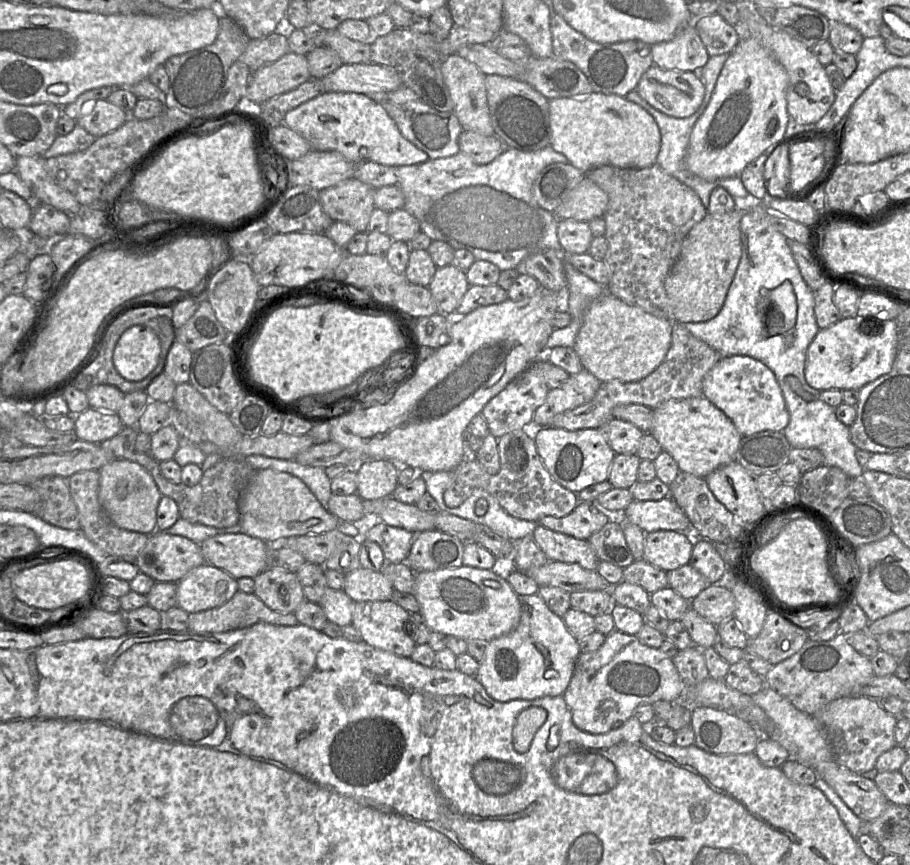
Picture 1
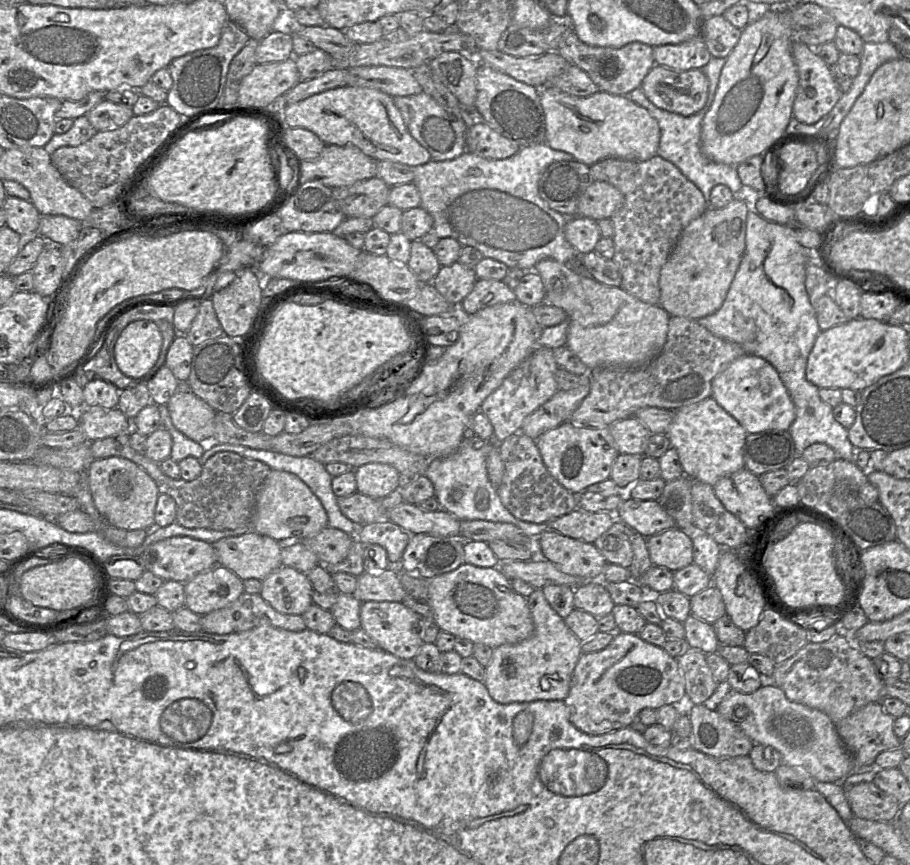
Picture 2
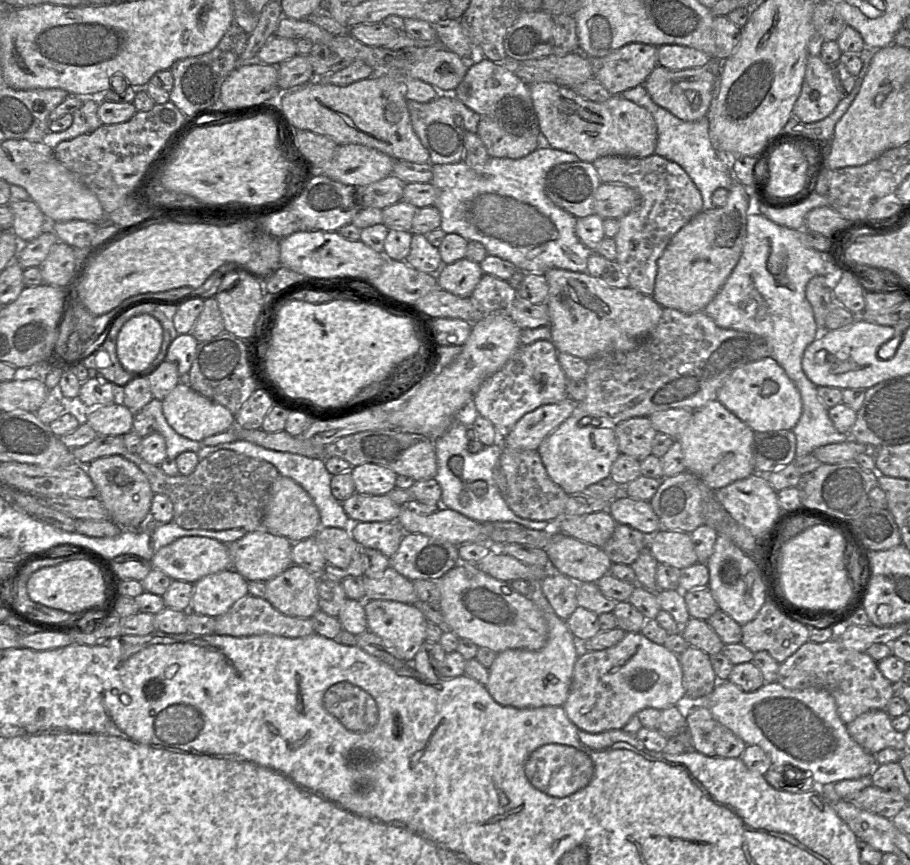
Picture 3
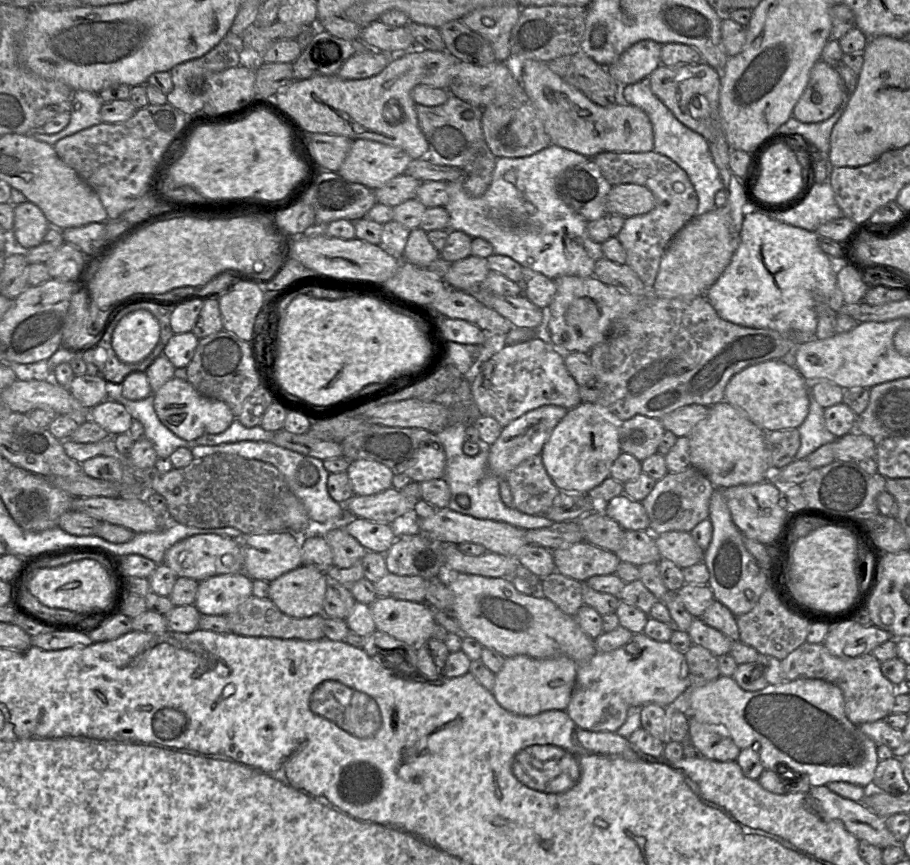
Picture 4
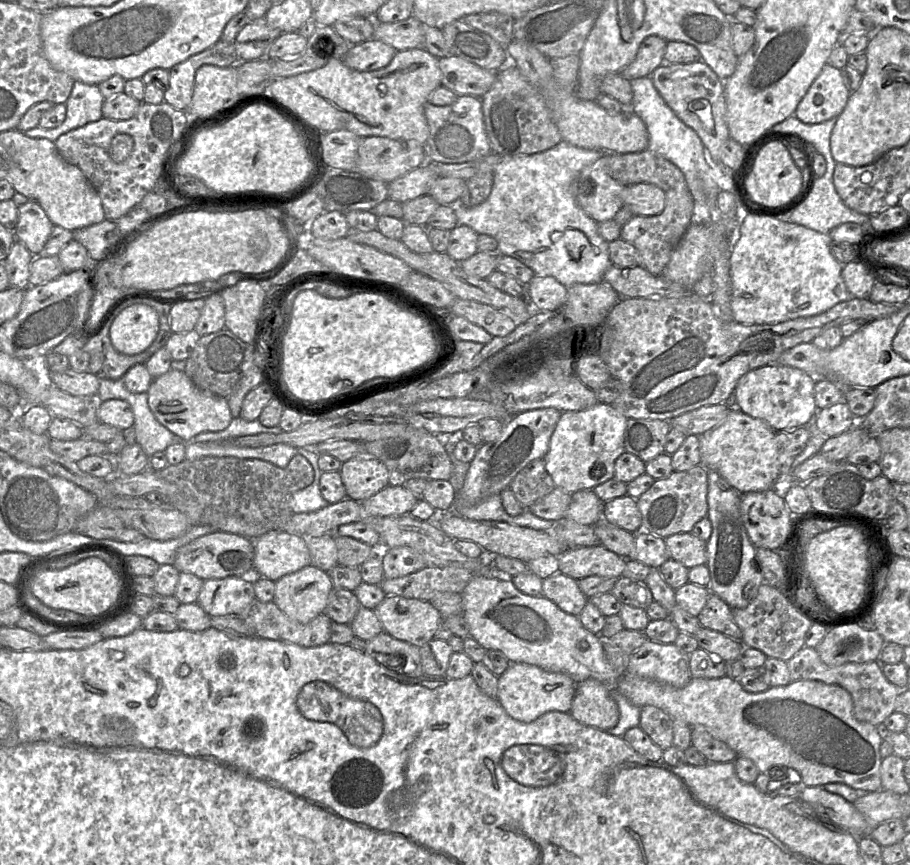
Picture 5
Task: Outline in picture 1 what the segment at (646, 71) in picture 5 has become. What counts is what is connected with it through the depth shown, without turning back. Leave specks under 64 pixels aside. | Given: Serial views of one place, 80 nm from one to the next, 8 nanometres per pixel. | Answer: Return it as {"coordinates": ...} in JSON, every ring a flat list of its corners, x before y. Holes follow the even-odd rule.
{"coordinates":[[552,13,550,19,552,48,556,58,574,63,589,80,593,92,625,96,635,90,643,73,654,63,651,45,640,40,628,40,613,44,593,42,572,28,562,16]]}

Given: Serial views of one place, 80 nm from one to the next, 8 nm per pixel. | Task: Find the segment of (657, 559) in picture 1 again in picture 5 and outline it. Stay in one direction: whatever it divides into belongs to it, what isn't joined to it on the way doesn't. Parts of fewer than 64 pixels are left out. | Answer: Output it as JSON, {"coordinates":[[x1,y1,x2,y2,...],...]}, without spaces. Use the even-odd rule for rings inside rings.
{"coordinates":[[681,532,665,538,669,557,687,568,706,564,707,542,691,532]]}

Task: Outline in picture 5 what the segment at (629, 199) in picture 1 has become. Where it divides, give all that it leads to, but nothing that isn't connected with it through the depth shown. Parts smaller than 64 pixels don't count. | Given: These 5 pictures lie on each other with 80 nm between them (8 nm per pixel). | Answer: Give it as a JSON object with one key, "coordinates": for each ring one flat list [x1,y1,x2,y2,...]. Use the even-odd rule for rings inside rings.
{"coordinates":[[646,149,632,153,604,153,607,155,609,175,624,186,651,183,661,188,666,195,664,210,658,215,634,215,622,226,620,238,635,246,641,257,641,264,653,275,661,275,671,254,691,224,694,208,693,196,683,172,671,161]]}

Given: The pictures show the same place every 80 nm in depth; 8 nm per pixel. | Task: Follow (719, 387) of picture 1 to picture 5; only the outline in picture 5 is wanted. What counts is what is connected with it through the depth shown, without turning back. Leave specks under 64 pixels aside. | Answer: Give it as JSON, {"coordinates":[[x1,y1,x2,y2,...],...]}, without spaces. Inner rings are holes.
{"coordinates":[[771,363,747,372,738,381,733,397,735,407,743,413,762,420,775,431,798,429,814,419,818,412,815,403,815,376,801,369]]}

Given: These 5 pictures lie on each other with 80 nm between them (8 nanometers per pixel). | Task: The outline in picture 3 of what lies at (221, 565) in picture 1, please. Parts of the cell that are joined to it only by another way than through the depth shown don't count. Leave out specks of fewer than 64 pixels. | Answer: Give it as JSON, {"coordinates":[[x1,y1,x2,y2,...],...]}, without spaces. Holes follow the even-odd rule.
{"coordinates":[[264,529,248,532,227,545,231,567,248,582,267,582,291,565,293,543]]}

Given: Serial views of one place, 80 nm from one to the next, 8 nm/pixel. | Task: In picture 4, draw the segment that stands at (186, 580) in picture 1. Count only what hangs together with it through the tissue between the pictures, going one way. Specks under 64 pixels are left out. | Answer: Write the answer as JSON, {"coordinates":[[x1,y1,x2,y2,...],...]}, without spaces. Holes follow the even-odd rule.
{"coordinates":[[244,572,207,578,199,582,194,605,201,615,227,615,253,595,252,582]]}

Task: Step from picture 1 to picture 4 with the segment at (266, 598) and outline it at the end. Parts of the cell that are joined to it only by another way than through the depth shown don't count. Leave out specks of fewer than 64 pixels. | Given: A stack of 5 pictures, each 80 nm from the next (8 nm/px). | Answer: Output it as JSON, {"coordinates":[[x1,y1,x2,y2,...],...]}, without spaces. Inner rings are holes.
{"coordinates":[[307,565,269,583,269,598,290,617,306,618,323,612,327,575]]}

